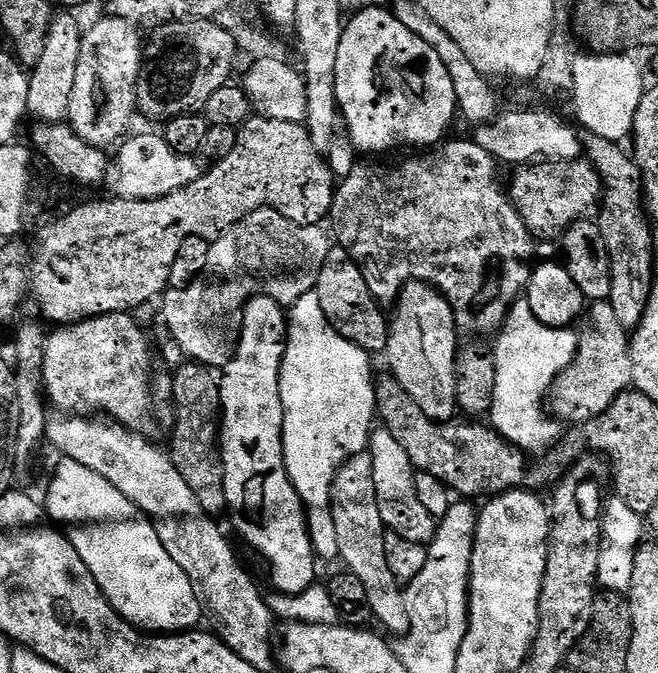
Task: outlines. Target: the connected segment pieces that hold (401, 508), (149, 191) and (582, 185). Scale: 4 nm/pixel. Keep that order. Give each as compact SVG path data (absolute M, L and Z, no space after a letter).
M376 430L373 431L370 446L373 451L376 450L374 451L376 461L374 492L376 488L376 496L388 511L388 516L392 519L392 528L398 534L396 536L407 538L409 541L431 541L437 532L438 520L428 512L419 492L416 491L417 477L412 476L414 468L408 453L404 451L404 445L391 432Z
M140 134L129 137L120 147L118 166L126 172L120 178L119 191L135 200L156 200L166 197L197 181L204 173L197 157L182 153L165 136L158 134Z
M584 158L524 166L517 172L520 173L513 178L510 192L525 224L537 233L559 237L572 225L581 223L599 202L600 192L602 196L602 177Z

